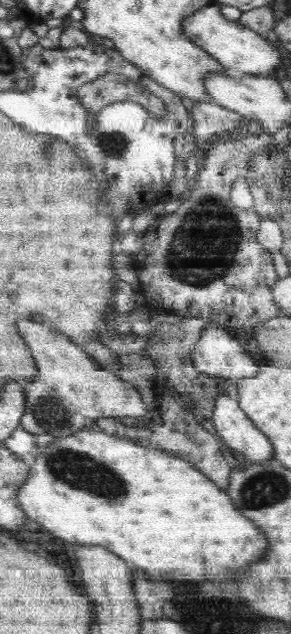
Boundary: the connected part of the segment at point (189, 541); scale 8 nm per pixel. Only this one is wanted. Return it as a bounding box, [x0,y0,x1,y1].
[17,429,266,580]

